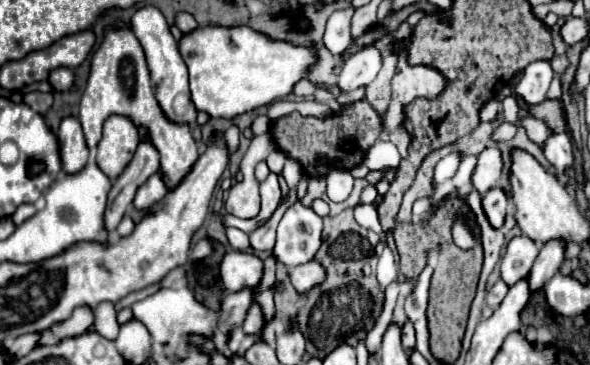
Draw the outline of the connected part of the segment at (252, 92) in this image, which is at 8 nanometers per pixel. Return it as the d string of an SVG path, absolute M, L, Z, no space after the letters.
M213 22L185 32L179 40L179 52L189 68L189 90L195 108L221 118L235 118L287 96L315 58L315 50L273 42L247 26L219 26Z

